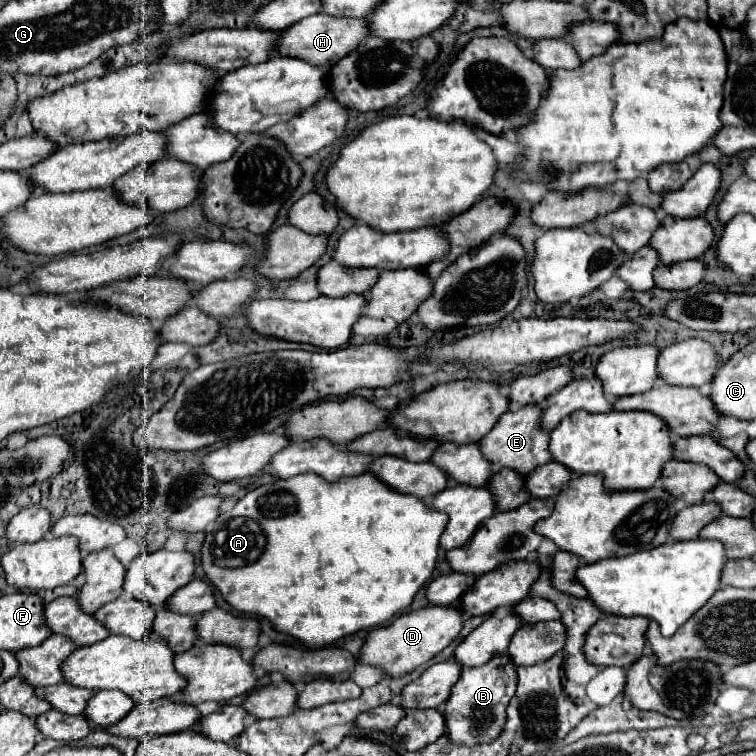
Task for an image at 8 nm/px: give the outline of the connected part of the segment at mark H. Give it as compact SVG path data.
M313 14L303 18L299 24L289 26L287 30L279 32L279 40L275 42L275 50L271 56L295 56L299 60L307 60L315 66L333 66L339 62L347 52L351 52L361 38L369 36L367 32L367 18L361 20L339 20L327 14Z

